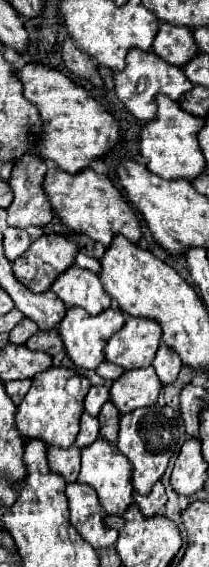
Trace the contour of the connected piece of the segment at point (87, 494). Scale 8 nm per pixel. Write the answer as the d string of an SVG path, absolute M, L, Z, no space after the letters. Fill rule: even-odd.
M68 483L66 497L70 507L70 521L78 529L82 539L86 539L86 543L90 543L94 549L110 547L116 543L118 531L106 529L102 505L90 485Z

